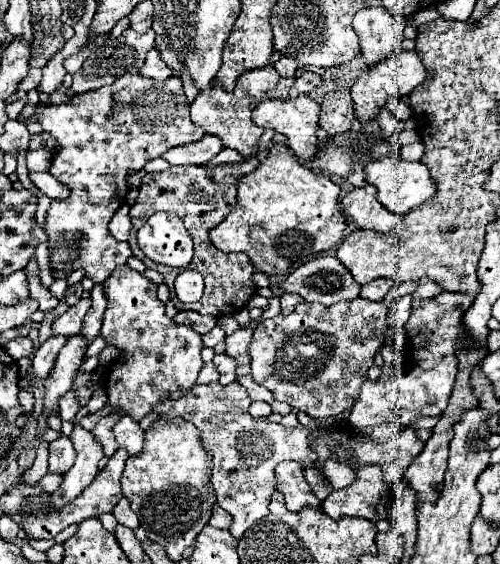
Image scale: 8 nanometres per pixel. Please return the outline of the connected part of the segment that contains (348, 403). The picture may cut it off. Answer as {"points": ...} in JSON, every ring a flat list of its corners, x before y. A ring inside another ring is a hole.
{"points":[[400,283,396,285,382,301,368,301,368,299,352,299,352,301,340,301,332,307,324,305,310,305,300,303,290,315,278,315,274,319,264,319,256,325,254,337,250,343,250,367,252,377,256,383,272,391,276,401,284,401,290,407,296,407,304,411,310,417,332,417,340,415,342,411,350,409,360,395,360,385,366,379,368,367,374,363,374,355,384,343,384,333,388,331,386,311,388,307,402,295,408,295,416,289,416,283]]}

